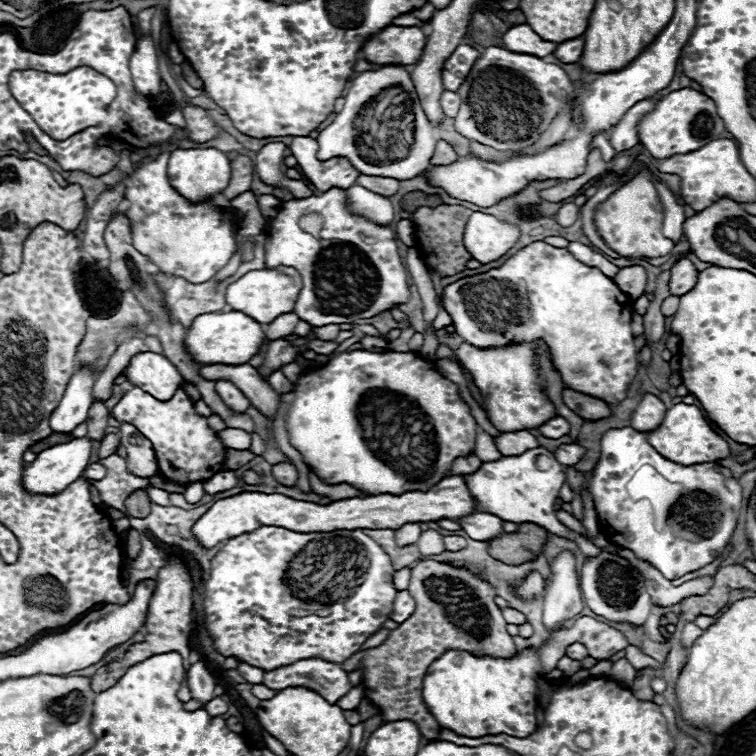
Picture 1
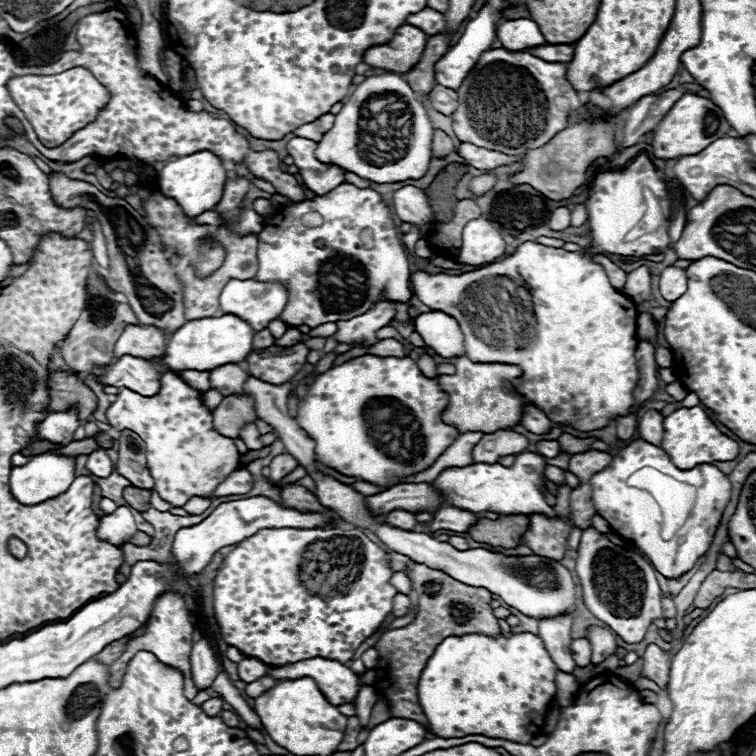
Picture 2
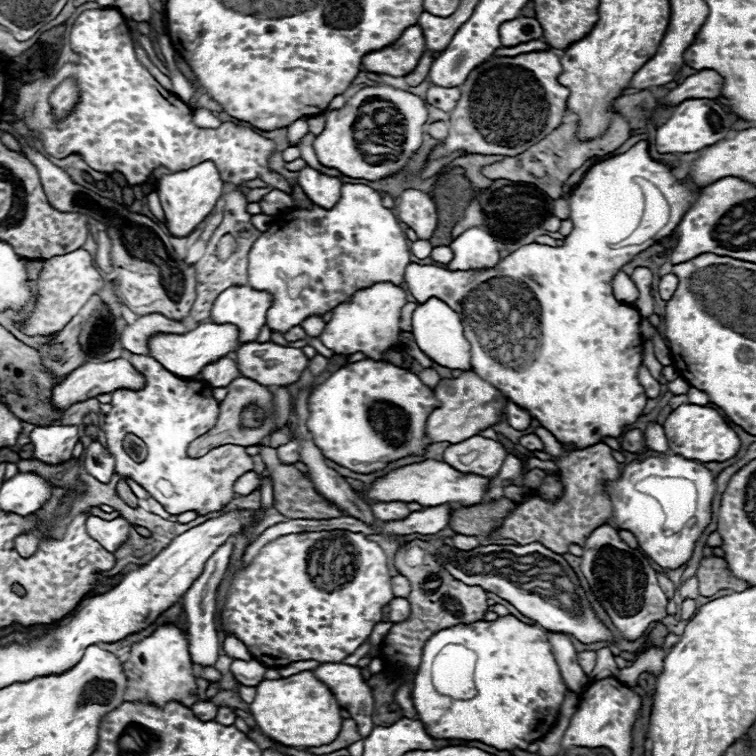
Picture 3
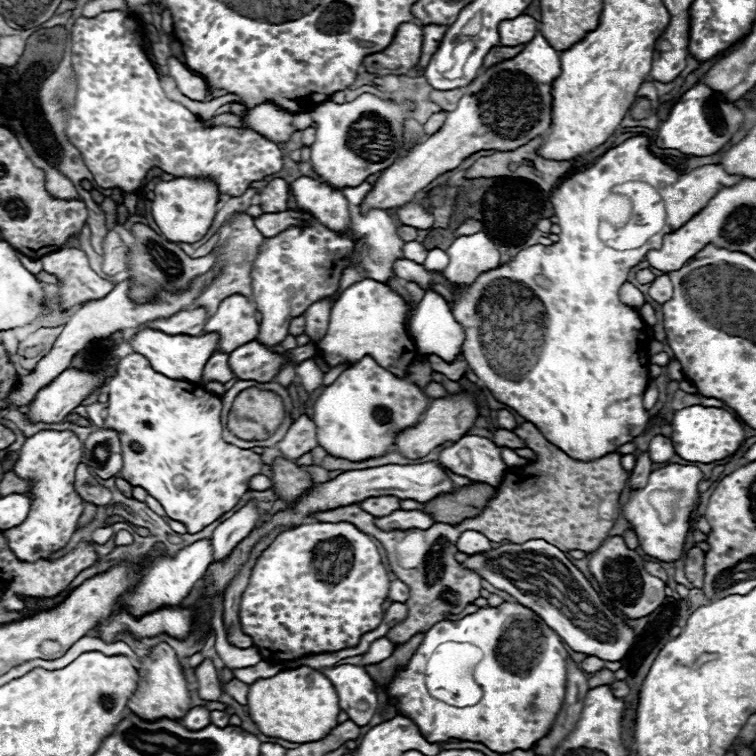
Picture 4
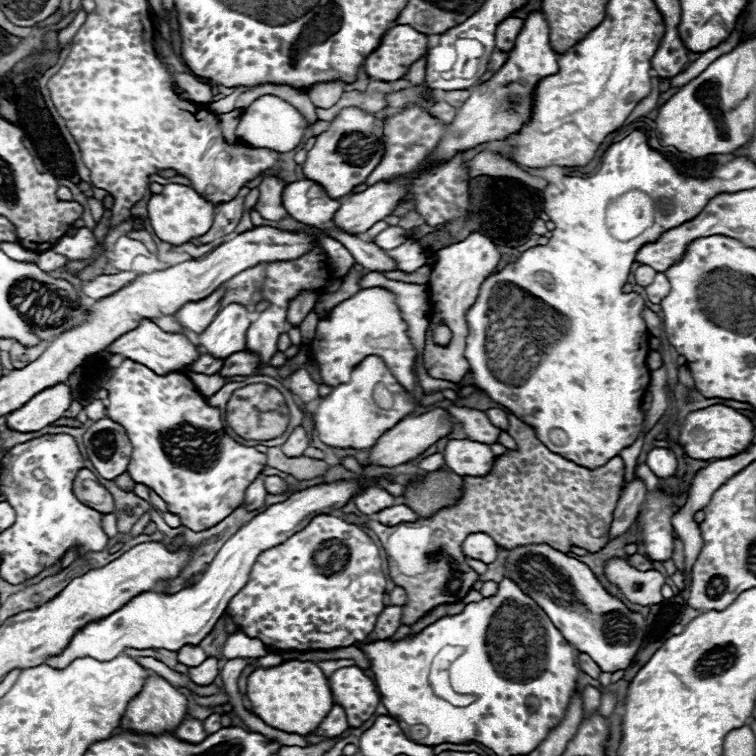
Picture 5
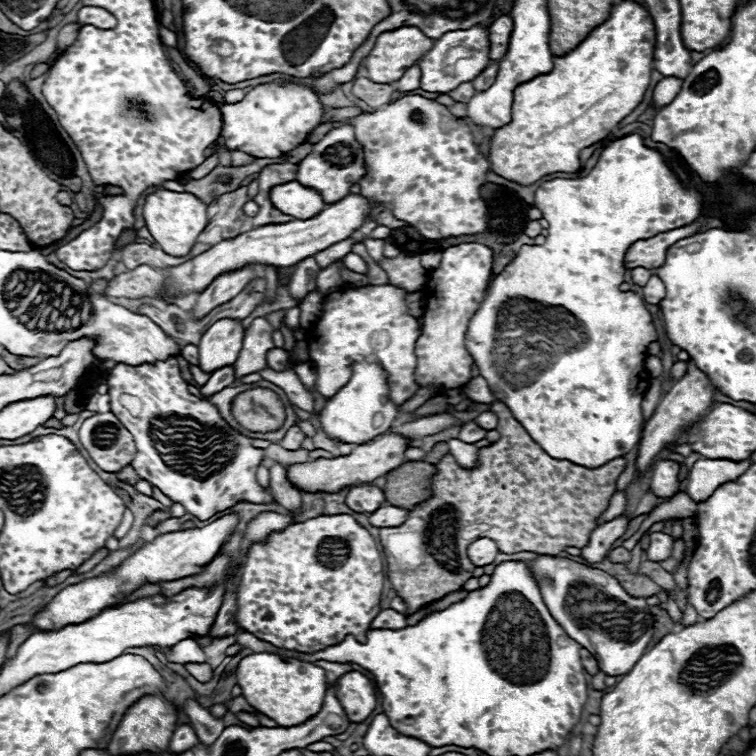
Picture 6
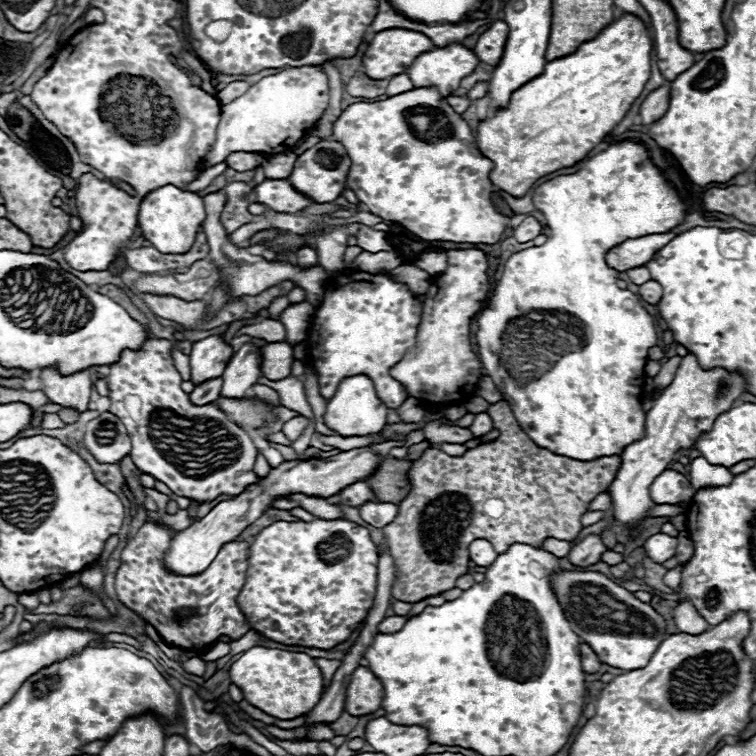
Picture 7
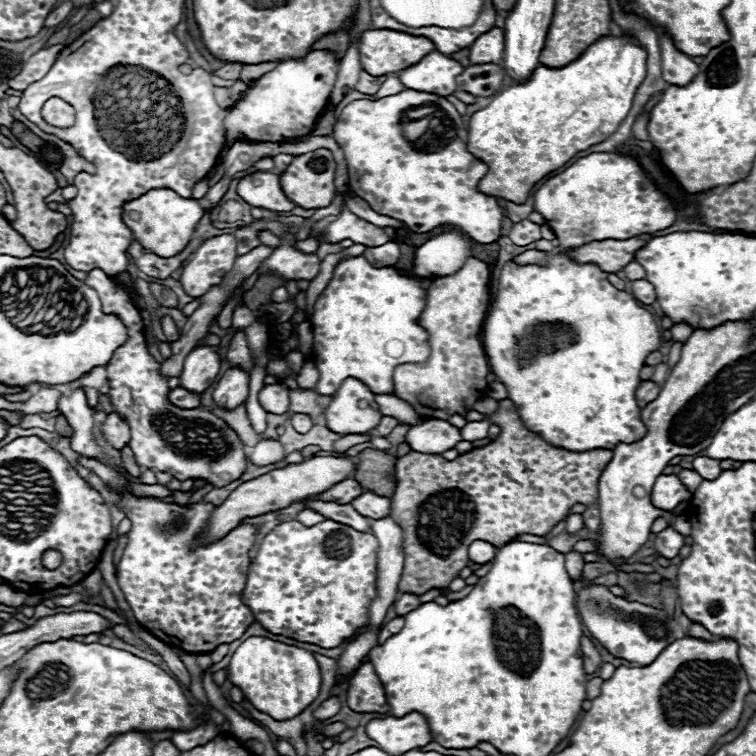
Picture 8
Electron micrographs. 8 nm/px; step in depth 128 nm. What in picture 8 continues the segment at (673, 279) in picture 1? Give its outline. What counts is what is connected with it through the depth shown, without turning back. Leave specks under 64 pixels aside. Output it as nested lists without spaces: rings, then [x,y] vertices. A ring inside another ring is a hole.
[[[634,280],[632,282],[632,294],[644,302],[644,304],[652,304],[656,300],[656,292],[654,292],[654,286],[648,282],[648,280]]]

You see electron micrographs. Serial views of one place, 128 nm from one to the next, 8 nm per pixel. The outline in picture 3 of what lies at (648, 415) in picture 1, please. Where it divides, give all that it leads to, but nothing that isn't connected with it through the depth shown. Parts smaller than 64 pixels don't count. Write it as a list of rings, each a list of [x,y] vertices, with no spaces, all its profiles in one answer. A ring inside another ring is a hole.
[[[656,422],[648,424],[648,428],[644,430],[644,442],[654,452],[666,452],[668,450],[668,440],[664,436],[664,428]]]

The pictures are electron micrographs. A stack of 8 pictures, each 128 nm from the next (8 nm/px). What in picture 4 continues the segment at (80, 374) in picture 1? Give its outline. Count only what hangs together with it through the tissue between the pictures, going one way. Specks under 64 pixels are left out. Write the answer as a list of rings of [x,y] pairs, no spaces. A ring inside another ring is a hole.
[[[42,430],[26,438],[14,464],[14,474],[30,482],[28,494],[32,498],[30,514],[20,526],[4,532],[8,548],[20,562],[36,562],[48,558],[48,554],[64,548],[72,538],[78,520],[84,512],[84,502],[74,490],[76,466],[82,462],[82,442],[70,430]]]

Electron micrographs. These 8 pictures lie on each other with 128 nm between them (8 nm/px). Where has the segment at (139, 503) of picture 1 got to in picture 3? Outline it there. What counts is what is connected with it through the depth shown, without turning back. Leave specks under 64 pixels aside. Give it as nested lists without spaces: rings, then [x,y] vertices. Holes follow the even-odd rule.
[[[120,480],[120,482],[118,482],[116,492],[118,492],[118,496],[120,496],[128,506],[138,506],[138,498],[132,494],[130,486],[126,484],[126,480]]]

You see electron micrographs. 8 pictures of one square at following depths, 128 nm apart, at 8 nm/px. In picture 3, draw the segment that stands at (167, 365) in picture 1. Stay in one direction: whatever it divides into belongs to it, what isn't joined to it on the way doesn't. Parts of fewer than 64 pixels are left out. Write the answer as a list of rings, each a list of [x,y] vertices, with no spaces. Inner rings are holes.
[[[116,358],[116,360],[110,360],[110,362],[86,362],[86,364],[78,366],[76,370],[72,370],[68,376],[64,376],[64,380],[58,382],[52,388],[50,404],[56,410],[68,410],[76,402],[84,402],[84,400],[94,398],[98,394],[110,394],[116,388],[138,390],[142,386],[144,386],[144,376],[140,372],[136,372],[132,368],[132,364],[128,360],[124,360],[124,358]]]

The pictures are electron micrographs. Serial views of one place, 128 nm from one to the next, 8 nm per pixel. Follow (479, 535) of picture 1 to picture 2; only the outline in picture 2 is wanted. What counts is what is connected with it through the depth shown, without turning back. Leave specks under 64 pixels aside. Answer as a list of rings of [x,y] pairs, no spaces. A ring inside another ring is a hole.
[[[442,506],[442,508],[438,508],[434,512],[434,520],[432,522],[424,522],[424,526],[430,532],[438,532],[438,530],[466,532],[472,522],[476,522],[476,514],[472,514],[468,510],[454,508],[454,506]]]

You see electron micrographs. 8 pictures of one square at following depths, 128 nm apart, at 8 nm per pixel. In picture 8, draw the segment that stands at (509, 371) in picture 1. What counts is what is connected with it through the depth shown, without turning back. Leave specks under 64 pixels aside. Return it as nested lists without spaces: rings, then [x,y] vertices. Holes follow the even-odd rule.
[[[324,456],[324,458],[310,458],[302,464],[288,464],[280,470],[272,470],[264,476],[258,476],[254,480],[248,480],[244,484],[240,484],[224,504],[216,506],[212,520],[210,520],[210,528],[208,534],[212,540],[222,538],[228,530],[232,530],[240,520],[244,520],[246,516],[258,516],[258,514],[266,514],[272,510],[280,510],[290,506],[292,502],[310,498],[314,494],[320,494],[320,490],[328,490],[328,486],[334,486],[336,482],[346,480],[352,472],[354,472],[356,462],[352,458],[334,458],[334,456]]]

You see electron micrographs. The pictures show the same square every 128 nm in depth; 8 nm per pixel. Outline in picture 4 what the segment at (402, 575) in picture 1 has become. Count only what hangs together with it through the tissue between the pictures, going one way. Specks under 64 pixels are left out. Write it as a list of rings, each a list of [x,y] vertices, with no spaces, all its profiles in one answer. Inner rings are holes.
[[[394,580],[394,582],[390,584],[388,598],[390,598],[392,602],[406,602],[406,600],[408,600],[408,586],[406,586],[404,582],[400,582],[400,580]]]

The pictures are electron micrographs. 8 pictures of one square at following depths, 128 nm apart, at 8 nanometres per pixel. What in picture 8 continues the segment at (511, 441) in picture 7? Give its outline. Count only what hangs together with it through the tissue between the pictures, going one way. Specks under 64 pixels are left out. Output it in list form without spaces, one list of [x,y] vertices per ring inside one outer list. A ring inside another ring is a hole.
[[[502,400],[500,408],[488,418],[502,418],[502,432],[498,438],[484,446],[460,454],[456,460],[446,460],[440,454],[408,452],[396,458],[394,478],[396,490],[390,498],[390,514],[400,522],[404,530],[404,568],[398,590],[424,594],[430,588],[448,588],[456,574],[468,564],[468,546],[474,540],[492,540],[496,546],[508,544],[508,540],[520,534],[544,536],[562,518],[566,518],[572,504],[592,504],[598,496],[598,480],[612,458],[612,450],[586,450],[570,452],[548,444],[542,436],[530,432],[520,420],[512,400]]]

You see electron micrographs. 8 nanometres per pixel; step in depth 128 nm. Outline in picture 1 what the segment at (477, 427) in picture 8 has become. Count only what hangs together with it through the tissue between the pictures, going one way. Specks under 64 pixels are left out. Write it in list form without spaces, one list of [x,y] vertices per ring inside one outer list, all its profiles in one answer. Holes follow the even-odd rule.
[[[556,416],[556,418],[550,418],[548,422],[544,422],[542,426],[538,426],[538,432],[546,438],[560,438],[570,432],[570,424],[564,418]]]

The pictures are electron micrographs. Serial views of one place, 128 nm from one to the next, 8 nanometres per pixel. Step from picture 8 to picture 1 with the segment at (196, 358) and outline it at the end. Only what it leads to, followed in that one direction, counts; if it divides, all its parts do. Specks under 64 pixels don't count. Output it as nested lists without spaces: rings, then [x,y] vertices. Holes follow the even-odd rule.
[[[280,266],[274,270],[266,270],[266,268],[254,270],[254,272],[248,272],[246,276],[238,278],[236,282],[232,282],[226,288],[226,304],[230,310],[240,310],[240,312],[248,314],[250,318],[256,318],[256,322],[260,322],[260,324],[270,324],[280,314],[292,312],[300,288],[302,288],[302,280],[300,280],[298,272],[292,268]]]

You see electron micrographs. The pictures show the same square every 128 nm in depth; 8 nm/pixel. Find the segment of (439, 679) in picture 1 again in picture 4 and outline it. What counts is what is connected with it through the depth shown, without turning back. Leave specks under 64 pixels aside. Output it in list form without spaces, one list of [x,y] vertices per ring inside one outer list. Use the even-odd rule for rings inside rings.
[[[506,600],[500,606],[484,606],[462,620],[442,620],[434,624],[422,646],[414,652],[406,666],[398,668],[388,684],[388,698],[396,710],[416,722],[420,734],[428,742],[448,742],[450,738],[482,742],[494,752],[530,750],[554,726],[562,708],[568,668],[566,646],[560,636],[530,608],[516,600]],[[442,642],[468,642],[482,650],[484,658],[474,668],[474,680],[482,686],[484,696],[470,708],[438,708],[438,700],[430,696],[424,670],[430,654]]]

